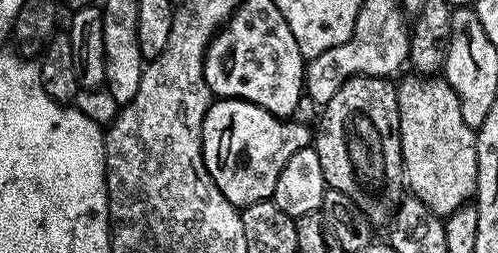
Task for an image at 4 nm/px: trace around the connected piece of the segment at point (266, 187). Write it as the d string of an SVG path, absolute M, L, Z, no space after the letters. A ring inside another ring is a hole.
M219 98L211 102L208 113L204 117L202 126L202 156L204 165L216 181L220 193L236 208L245 209L254 203L265 203L273 200L276 189L276 177L280 177L280 169L288 165L288 157L296 153L301 147L311 146L312 133L302 123L283 121L277 115L268 113L255 103L245 103L242 99Z

